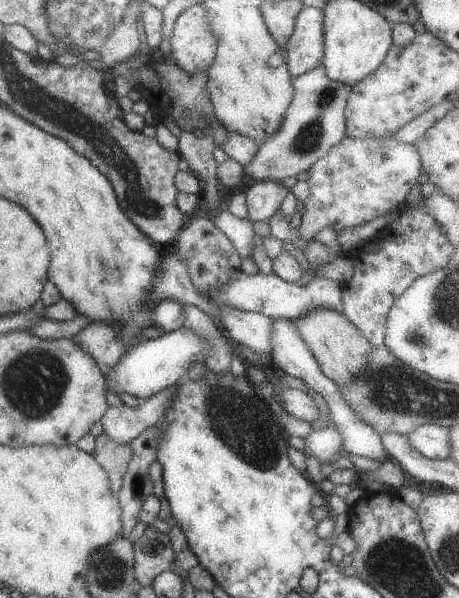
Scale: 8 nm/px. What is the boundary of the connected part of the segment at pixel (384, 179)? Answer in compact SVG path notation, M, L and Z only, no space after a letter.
M393 135L384 138L344 136L309 168L309 177L306 180L309 196L303 203L301 223L296 230L299 239L308 242L323 227L331 227L333 231L338 232L347 227L363 225L366 221L379 217L393 208L403 206L405 196L411 185L416 183L415 178L419 175L419 171L421 164L414 144L396 141Z

